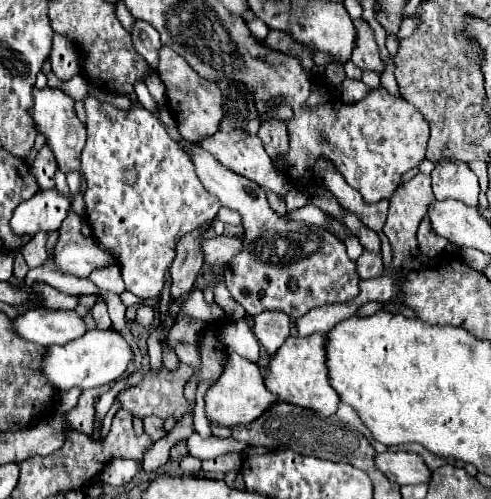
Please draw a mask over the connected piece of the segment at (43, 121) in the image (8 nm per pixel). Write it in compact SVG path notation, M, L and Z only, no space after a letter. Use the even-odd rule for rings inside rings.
M35 88L33 90L33 106L31 106L29 114L31 114L31 120L33 120L35 128L37 128L37 132L41 132L45 136L47 146L55 154L59 170L61 172L79 170L79 156L81 156L83 146L85 146L87 130L85 130L85 124L75 114L73 98L67 96L63 90L53 90L53 88L37 90Z

